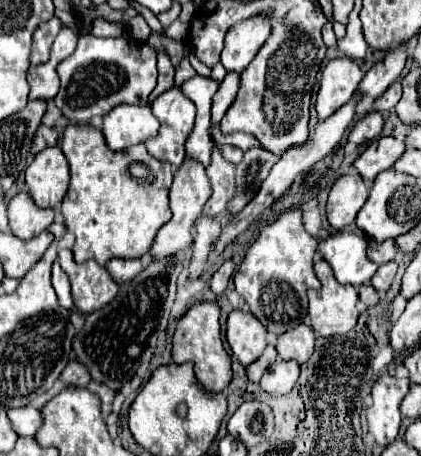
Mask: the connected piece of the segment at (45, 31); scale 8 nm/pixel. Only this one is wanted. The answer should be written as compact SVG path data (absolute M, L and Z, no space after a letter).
M53 17L47 23L41 23L37 27L37 31L33 35L33 51L31 51L31 63L33 65L49 59L51 45L53 45L55 37L59 35L59 31L61 31L61 19L59 17Z

